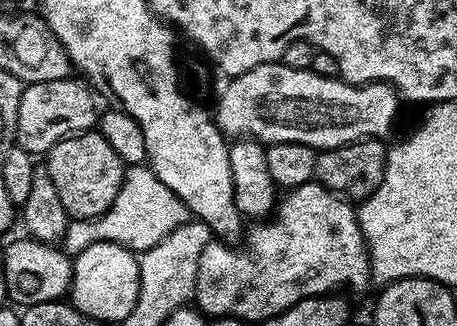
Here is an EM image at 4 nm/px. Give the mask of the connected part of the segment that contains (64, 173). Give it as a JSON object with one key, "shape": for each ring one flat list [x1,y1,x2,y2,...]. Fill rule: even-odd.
{"shape":[[98,131,77,133,58,142,48,150,46,164,50,179,54,179,58,199,62,199,62,207,66,207,68,216,72,219,102,216,114,203,126,172,125,163,118,151,114,151,114,147,110,147,110,143,106,143]]}

